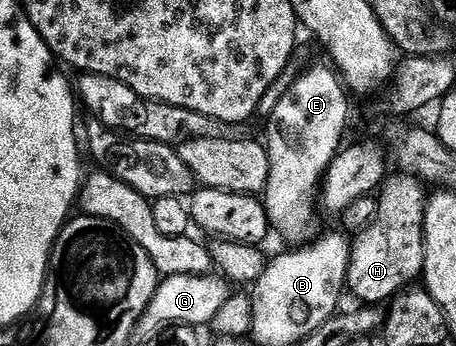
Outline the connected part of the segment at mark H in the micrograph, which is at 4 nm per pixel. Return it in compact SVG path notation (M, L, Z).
M413 176L401 177L391 177L385 183L381 191L382 203L378 206L378 219L352 242L346 286L349 293L351 290L362 304L389 303L414 284L409 282L414 282L417 278L419 281L423 277L428 198L425 193L422 195L423 187L419 179Z

